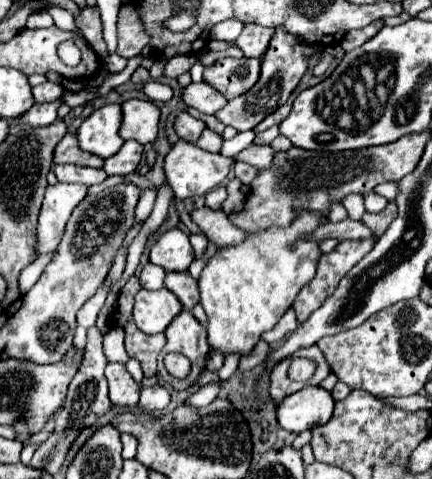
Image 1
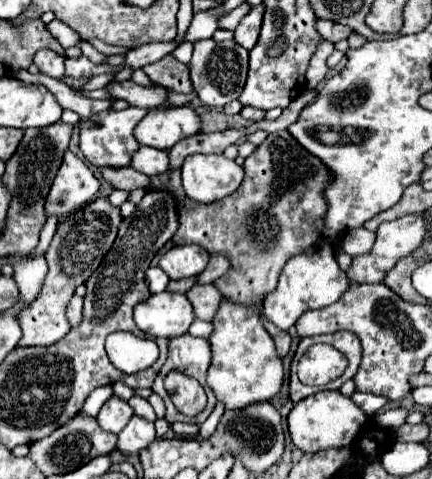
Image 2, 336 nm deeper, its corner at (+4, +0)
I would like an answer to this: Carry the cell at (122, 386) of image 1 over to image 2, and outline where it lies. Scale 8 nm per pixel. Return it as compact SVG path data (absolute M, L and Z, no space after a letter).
M111 396L103 404L103 408L97 416L97 422L105 432L119 434L127 426L127 422L131 420L131 416L133 416L133 408L125 400L119 400L117 396Z

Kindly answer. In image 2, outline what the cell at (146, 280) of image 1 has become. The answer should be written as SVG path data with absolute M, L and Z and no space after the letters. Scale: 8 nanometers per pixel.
M153 266L147 270L147 284L153 294L163 292L167 288L167 282L169 282L169 276L159 266Z

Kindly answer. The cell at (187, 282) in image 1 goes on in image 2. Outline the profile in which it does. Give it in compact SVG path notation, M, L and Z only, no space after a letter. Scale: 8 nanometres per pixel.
M197 284L193 286L189 292L187 292L187 298L189 302L193 304L193 310L195 310L195 316L199 320L207 320L211 322L213 316L217 314L217 308L223 300L223 294L217 290L217 286L213 284Z

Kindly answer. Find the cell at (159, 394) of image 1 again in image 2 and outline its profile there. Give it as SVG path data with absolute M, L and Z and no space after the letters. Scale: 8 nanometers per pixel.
M133 416L131 422L121 430L117 450L123 456L137 456L143 448L147 448L151 442L155 442L155 426L147 422L145 418Z

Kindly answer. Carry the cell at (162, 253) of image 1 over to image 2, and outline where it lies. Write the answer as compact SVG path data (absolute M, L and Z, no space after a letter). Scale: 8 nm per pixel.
M175 246L163 254L159 266L169 274L171 280L197 276L205 270L209 254L201 246Z

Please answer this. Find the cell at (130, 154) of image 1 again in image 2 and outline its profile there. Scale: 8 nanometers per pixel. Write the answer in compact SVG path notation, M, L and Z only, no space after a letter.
M141 146L141 148L137 150L137 154L133 156L131 166L133 166L137 172L143 172L143 174L147 174L147 176L165 174L165 172L169 172L169 156L167 156L165 150Z

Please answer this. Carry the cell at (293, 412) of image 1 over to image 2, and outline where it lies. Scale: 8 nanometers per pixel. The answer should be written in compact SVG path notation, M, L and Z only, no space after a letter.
M323 390L317 392L315 396L297 402L289 412L287 422L293 444L307 454L313 454L323 448L353 446L357 438L361 438L361 434L367 430L369 416L349 396L343 396L341 392L333 392L333 390Z

